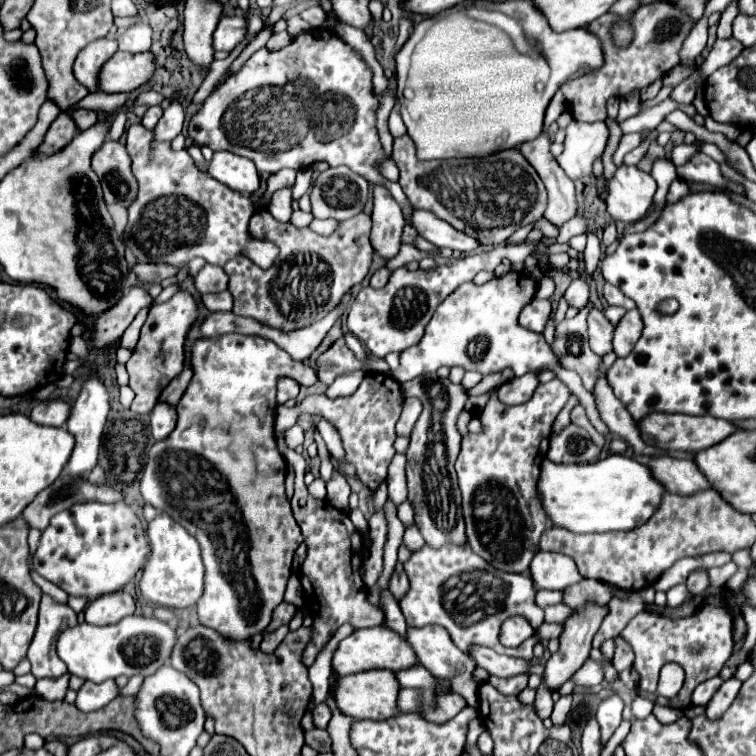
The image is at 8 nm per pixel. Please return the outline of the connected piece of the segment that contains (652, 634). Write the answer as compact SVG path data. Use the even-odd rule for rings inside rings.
M706 604L696 614L686 618L676 618L676 620L644 610L628 622L628 626L620 632L620 636L634 650L632 668L640 674L638 688L644 692L656 692L658 674L666 662L678 662L682 668L686 668L686 682L680 694L672 700L666 700L662 696L658 696L656 700L662 706L674 706L674 708L686 708L690 704L690 696L696 684L704 682L706 678L718 676L720 668L724 666L724 662L730 658L734 650L732 616L722 604Z

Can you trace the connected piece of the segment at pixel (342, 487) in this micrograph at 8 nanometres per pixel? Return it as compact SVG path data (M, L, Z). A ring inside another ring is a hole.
M334 468L332 472L332 478L326 482L326 490L328 490L328 496L326 500L334 506L334 508L340 508L344 512L348 512L348 496L350 496L350 484L346 482L346 478Z

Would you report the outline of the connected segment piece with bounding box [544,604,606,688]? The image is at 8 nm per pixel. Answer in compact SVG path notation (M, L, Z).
M586 604L584 608L576 608L574 614L564 622L564 632L560 636L560 650L554 652L548 662L546 662L546 672L544 672L544 680L550 688L562 686L588 658L590 648L592 648L592 638L596 634L596 630L600 628L602 620L606 616L606 606L598 606L598 604Z

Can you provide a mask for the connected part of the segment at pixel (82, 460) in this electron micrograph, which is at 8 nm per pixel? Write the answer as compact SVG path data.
M94 374L90 378L86 378L84 384L82 384L82 390L80 390L80 396L74 402L72 416L66 422L68 432L76 438L76 448L74 448L70 460L68 460L66 468L64 468L68 474L74 474L74 476L76 474L88 474L96 466L96 456L98 456L98 450L100 450L100 442L102 442L102 432L104 432L104 424L106 424L108 410L110 410L108 390L102 384L100 376Z

